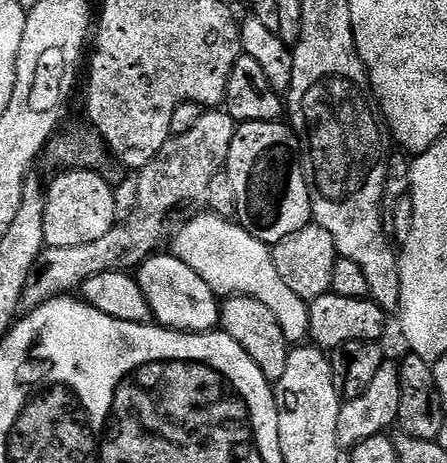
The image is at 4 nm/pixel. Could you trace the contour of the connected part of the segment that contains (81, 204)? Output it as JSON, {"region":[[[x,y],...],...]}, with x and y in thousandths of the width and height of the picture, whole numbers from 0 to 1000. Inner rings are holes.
{"region":[[[139,367],[132,378],[121,395],[103,402],[98,518],[105,531],[170,536],[170,527],[206,527],[206,518],[242,510],[268,471],[255,430],[257,404],[244,402],[213,367]]]}

